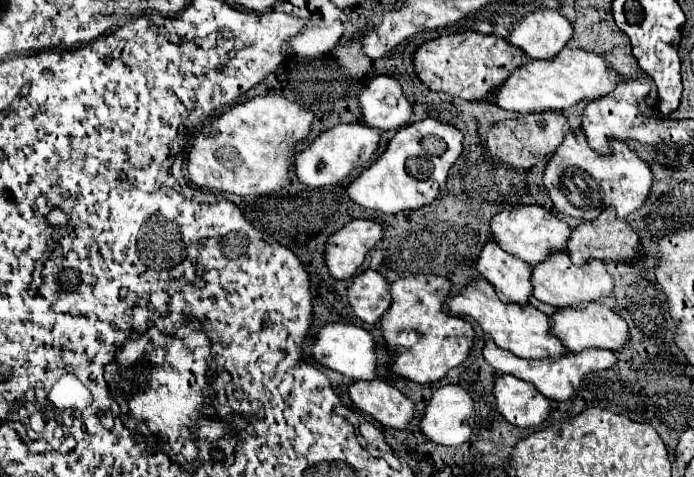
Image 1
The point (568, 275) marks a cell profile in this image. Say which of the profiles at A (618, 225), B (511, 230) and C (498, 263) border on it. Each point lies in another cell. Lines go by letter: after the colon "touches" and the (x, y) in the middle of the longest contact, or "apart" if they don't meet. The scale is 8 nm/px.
A: touches (585, 261)
B: touches (548, 256)
C: touches (530, 279)

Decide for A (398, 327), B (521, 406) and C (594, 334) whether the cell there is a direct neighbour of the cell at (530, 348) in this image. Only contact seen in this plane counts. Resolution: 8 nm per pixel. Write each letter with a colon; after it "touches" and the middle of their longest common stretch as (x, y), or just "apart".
A: touches (448, 311)
B: apart
C: touches (556, 336)

